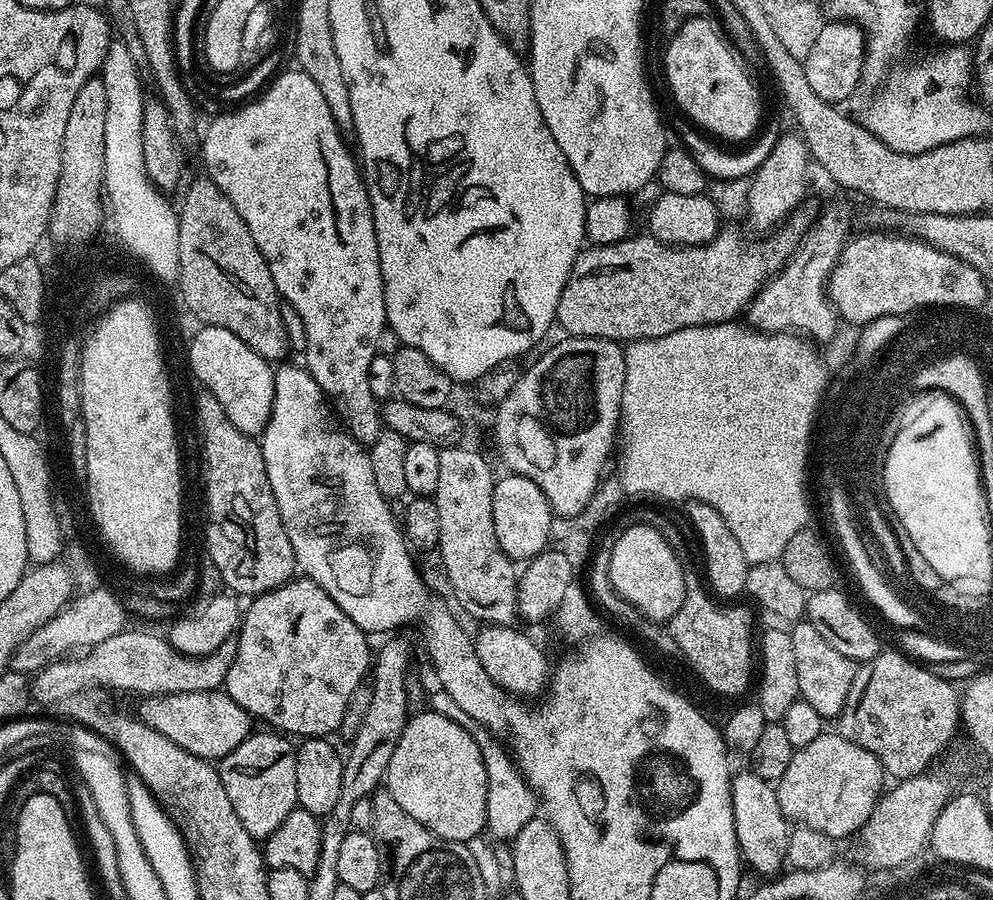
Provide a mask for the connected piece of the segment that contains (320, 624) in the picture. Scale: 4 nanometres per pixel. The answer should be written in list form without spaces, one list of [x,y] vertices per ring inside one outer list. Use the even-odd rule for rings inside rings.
[[[293,578],[281,588],[261,592],[249,604],[242,612],[234,662],[223,691],[257,721],[265,720],[269,729],[292,738],[331,737],[346,714],[350,694],[369,675],[374,659],[373,649],[368,649],[369,633],[360,629],[322,586],[307,578]]]

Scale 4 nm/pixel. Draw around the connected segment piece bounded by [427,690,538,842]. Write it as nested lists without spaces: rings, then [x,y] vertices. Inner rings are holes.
[[[436,690],[436,693],[429,698],[427,707],[433,712],[442,714],[442,718],[450,718],[454,722],[458,722],[458,726],[471,730],[474,742],[478,742],[479,749],[482,750],[483,764],[487,766],[487,818],[485,820],[487,831],[489,835],[491,832],[494,836],[492,838],[497,841],[510,842],[514,840],[526,822],[535,817],[538,810],[535,792],[524,780],[514,759],[492,733],[477,725],[476,720],[470,718],[470,714],[466,714],[466,710],[460,709],[455,704],[454,698],[450,698],[450,694]]]

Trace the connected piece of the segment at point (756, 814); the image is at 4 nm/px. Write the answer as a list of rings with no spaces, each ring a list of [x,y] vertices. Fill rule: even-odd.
[[[750,770],[732,776],[732,809],[734,830],[740,843],[740,854],[764,875],[772,878],[781,871],[780,862],[787,861],[787,842],[790,821],[780,813],[780,803],[771,783]]]

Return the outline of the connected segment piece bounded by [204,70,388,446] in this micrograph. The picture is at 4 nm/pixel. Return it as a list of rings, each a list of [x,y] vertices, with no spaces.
[[[299,70],[286,71],[281,71],[255,98],[236,106],[233,112],[224,112],[209,122],[208,129],[204,132],[204,166],[206,168],[204,170],[208,179],[213,180],[222,190],[222,194],[226,194],[226,198],[230,198],[230,202],[234,202],[234,210],[238,210],[238,214],[242,214],[254,242],[258,242],[258,250],[262,250],[262,258],[266,258],[266,266],[270,266],[270,278],[274,278],[274,286],[280,292],[281,301],[294,306],[294,310],[298,310],[298,318],[302,318],[302,326],[306,326],[306,346],[302,353],[302,360],[305,360],[303,363],[306,365],[308,373],[314,378],[314,382],[318,382],[325,397],[334,405],[334,412],[339,423],[359,444],[371,446],[382,430],[382,412],[374,394],[370,394],[368,375],[370,374],[370,362],[374,362],[374,358],[378,354],[379,348],[376,347],[380,344],[380,335],[386,332],[388,319],[386,318],[386,294],[378,258],[378,242],[374,230],[372,203],[368,197],[368,185],[364,183],[361,165],[354,159],[353,153],[352,156],[348,153],[348,148],[344,145],[345,137],[342,135],[340,127],[334,122],[334,114],[330,114],[330,106],[326,104],[326,97],[322,94],[322,90],[318,90],[314,78],[310,78],[310,74]]]

